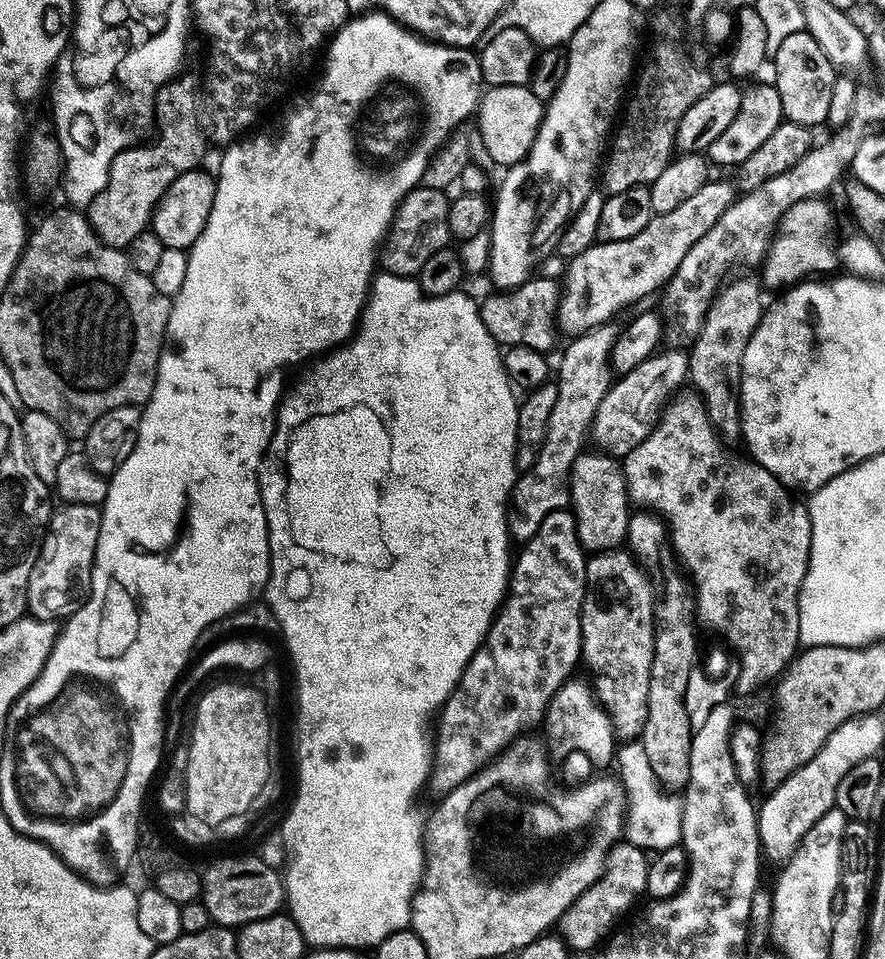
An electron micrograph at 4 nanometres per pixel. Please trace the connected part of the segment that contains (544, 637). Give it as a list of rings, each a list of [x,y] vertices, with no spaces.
[[[559,508],[550,514],[546,514],[546,519],[543,520],[542,526],[538,526],[538,534],[534,534],[534,538],[530,538],[527,544],[523,545],[519,551],[520,557],[517,560],[515,557],[510,568],[508,591],[504,597],[504,602],[496,611],[496,616],[492,619],[492,625],[487,636],[484,637],[483,644],[474,654],[474,658],[470,658],[470,662],[464,667],[464,673],[458,682],[458,686],[452,691],[450,698],[446,698],[446,702],[439,708],[438,715],[434,720],[436,736],[434,732],[434,747],[430,752],[430,760],[435,771],[431,773],[430,784],[431,787],[436,787],[440,794],[451,792],[453,788],[464,783],[469,776],[479,772],[481,768],[487,768],[509,744],[519,740],[521,736],[531,733],[533,731],[531,728],[543,721],[548,704],[554,698],[554,694],[575,673],[572,671],[575,670],[576,664],[578,668],[582,660],[580,655],[580,611],[584,601],[584,589],[588,587],[588,579],[586,578],[586,553],[584,547],[580,544],[576,520],[572,517],[571,511],[568,508]]]

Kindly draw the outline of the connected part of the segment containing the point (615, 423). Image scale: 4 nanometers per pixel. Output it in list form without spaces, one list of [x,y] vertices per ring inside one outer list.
[[[680,350],[667,351],[647,356],[641,364],[634,366],[634,370],[619,377],[602,398],[602,406],[598,406],[594,414],[590,440],[605,456],[628,456],[634,446],[641,444],[651,434],[664,405],[681,387],[679,384],[688,380],[688,356]]]

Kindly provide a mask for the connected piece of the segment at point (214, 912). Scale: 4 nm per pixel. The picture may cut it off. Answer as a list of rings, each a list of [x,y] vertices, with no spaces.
[[[228,856],[225,860],[216,860],[208,869],[203,869],[202,879],[200,882],[200,900],[203,901],[206,910],[209,912],[209,918],[213,925],[230,928],[233,930],[239,930],[244,927],[245,924],[250,922],[258,922],[262,918],[270,918],[271,916],[277,915],[285,907],[286,897],[284,894],[284,882],[279,871],[275,872],[270,865],[264,860],[259,860],[256,856]]]

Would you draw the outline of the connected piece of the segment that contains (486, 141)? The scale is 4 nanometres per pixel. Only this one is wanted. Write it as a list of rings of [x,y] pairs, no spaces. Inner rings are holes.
[[[527,85],[490,86],[482,95],[476,111],[478,134],[493,165],[509,168],[529,152],[543,116],[544,102]]]

